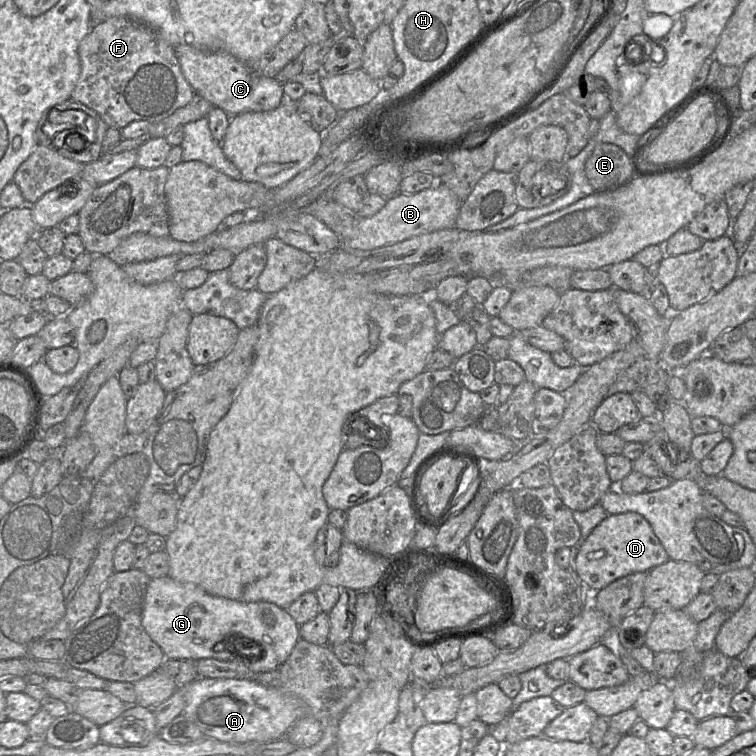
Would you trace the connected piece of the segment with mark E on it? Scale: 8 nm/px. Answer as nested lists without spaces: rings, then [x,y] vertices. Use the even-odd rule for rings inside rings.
[[[610,110],[599,120],[598,132],[589,139],[583,150],[576,156],[567,157],[564,160],[571,176],[571,188],[564,196],[540,208],[518,208],[512,216],[498,224],[487,227],[484,231],[492,233],[512,228],[559,211],[596,191],[612,190],[626,184],[632,179],[632,168],[629,157],[633,151],[637,136],[624,132],[617,125],[616,113]]]

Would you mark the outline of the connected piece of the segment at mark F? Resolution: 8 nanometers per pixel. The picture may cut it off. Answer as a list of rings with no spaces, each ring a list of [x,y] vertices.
[[[125,17],[109,18],[99,24],[94,25],[87,36],[80,42],[78,47],[78,55],[81,64],[81,73],[75,88],[71,93],[71,100],[79,102],[88,108],[94,110],[109,128],[123,129],[134,121],[147,121],[150,123],[158,123],[166,117],[173,114],[176,110],[185,107],[197,98],[194,90],[186,81],[182,74],[181,67],[176,56],[175,49],[167,41],[161,38],[158,33],[149,26]]]

